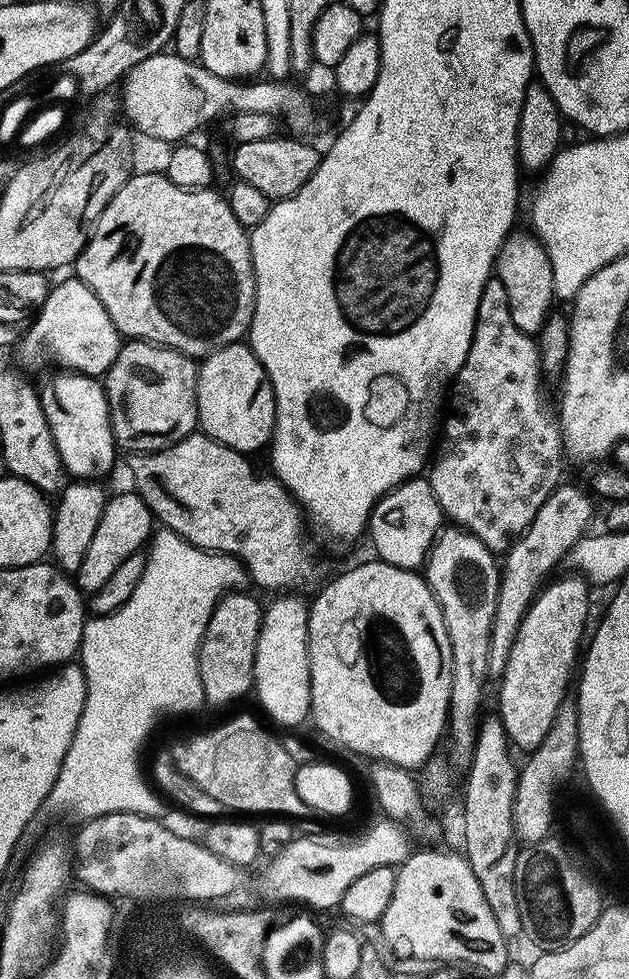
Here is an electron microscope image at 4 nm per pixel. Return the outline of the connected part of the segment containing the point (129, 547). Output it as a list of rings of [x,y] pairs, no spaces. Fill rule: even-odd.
[[[135,490],[120,492],[117,496],[107,497],[102,518],[98,518],[98,530],[94,530],[94,538],[90,546],[86,546],[86,555],[82,558],[82,566],[74,574],[77,588],[85,594],[96,592],[106,584],[107,579],[118,570],[118,565],[126,562],[130,554],[141,551],[149,543],[153,535],[154,517],[146,502]]]

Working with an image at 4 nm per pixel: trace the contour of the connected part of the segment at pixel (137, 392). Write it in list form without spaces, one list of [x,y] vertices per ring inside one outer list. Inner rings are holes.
[[[128,340],[121,343],[118,350],[118,358],[114,358],[114,364],[110,366],[110,370],[102,378],[104,385],[104,393],[108,399],[108,417],[112,423],[112,437],[116,440],[117,449],[128,451],[128,454],[139,454],[142,452],[157,452],[166,446],[170,446],[174,442],[178,442],[182,438],[191,436],[198,428],[198,406],[196,405],[196,374],[198,364],[195,359],[186,354],[182,354],[173,348],[167,348],[161,344],[151,344],[149,340]]]

